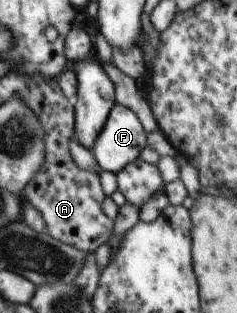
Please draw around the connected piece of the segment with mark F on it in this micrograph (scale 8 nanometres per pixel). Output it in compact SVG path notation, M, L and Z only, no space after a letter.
M115 103L91 153L102 170L117 173L139 159L147 146L147 133L138 115Z

